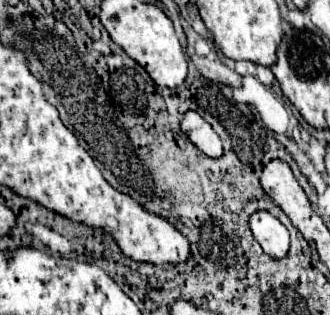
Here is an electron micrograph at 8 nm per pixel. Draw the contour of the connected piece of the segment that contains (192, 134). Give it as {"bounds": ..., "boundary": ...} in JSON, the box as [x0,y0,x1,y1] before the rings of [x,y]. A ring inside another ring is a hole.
{"bounds":[182,111,222,159],"boundary":[[[188,111],[182,119],[182,131],[186,133],[186,137],[208,157],[218,159],[222,157],[222,141],[218,137],[218,133],[210,127],[210,123],[206,123],[196,111]]]}

